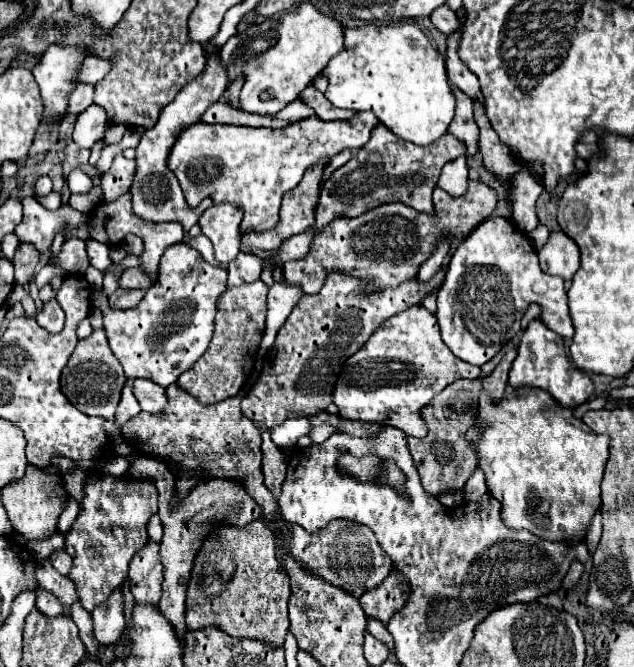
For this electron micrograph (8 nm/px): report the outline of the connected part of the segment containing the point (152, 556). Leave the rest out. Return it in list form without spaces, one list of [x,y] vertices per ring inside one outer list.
[[[149,541],[137,557],[133,557],[129,567],[129,581],[131,593],[137,603],[141,605],[157,605],[161,599],[161,583],[163,571],[159,561],[159,545]]]

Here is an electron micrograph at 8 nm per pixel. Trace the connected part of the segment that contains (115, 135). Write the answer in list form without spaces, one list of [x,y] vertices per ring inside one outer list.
[[[123,123],[123,125],[109,125],[107,131],[105,131],[105,141],[107,141],[107,143],[117,143],[129,127],[131,127],[131,125],[127,125],[127,123]]]

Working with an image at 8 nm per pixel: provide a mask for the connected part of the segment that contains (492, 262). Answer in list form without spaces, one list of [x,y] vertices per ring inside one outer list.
[[[493,217],[483,221],[461,241],[447,267],[445,283],[437,291],[437,321],[445,345],[471,365],[485,365],[501,347],[521,331],[523,313],[531,303],[541,305],[541,319],[565,339],[573,335],[573,323],[563,295],[563,279],[547,275],[537,261],[529,237],[509,219]]]

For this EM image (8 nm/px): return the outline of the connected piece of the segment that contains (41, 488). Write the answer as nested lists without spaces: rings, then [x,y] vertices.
[[[27,465],[25,475],[19,481],[11,481],[1,489],[1,501],[13,523],[13,527],[27,539],[47,539],[57,531],[59,515],[67,503],[69,495],[63,487],[61,475],[49,475],[35,465]]]

